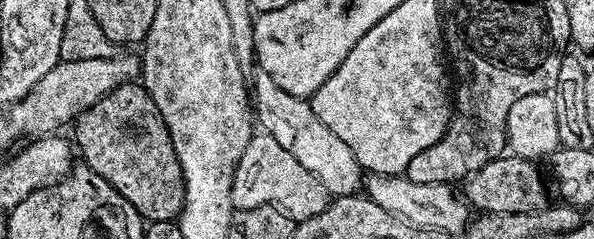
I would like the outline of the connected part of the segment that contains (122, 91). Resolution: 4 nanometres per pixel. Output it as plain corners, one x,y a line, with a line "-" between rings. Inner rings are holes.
129,81
115,87
74,120
74,147
83,162
102,177
148,223
173,222
184,208
184,178
162,121
150,93
139,82

